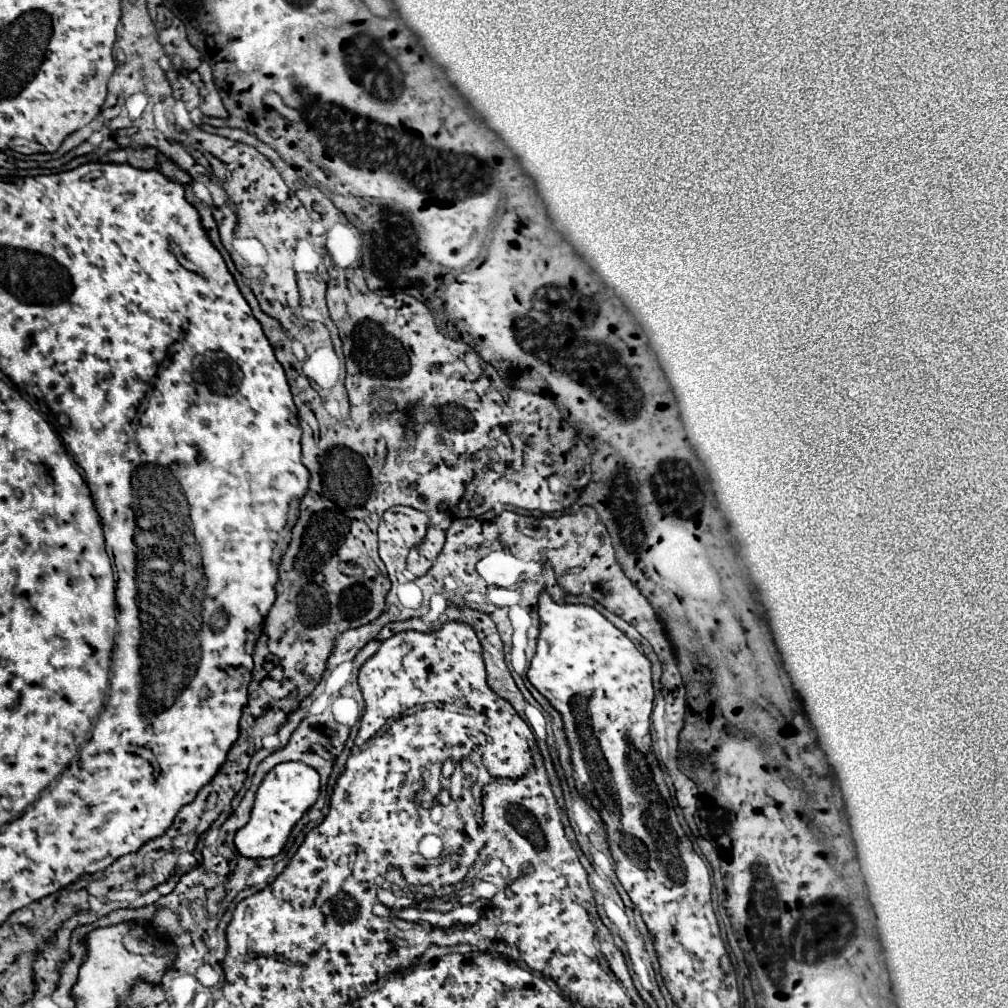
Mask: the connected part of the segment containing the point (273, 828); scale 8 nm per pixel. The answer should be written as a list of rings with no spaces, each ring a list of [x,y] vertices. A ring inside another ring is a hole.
[[[279,763],[273,767],[255,795],[255,807],[251,811],[249,823],[237,831],[235,845],[245,857],[275,857],[293,829],[293,825],[303,817],[303,813],[317,801],[319,795],[319,773],[305,763]]]

